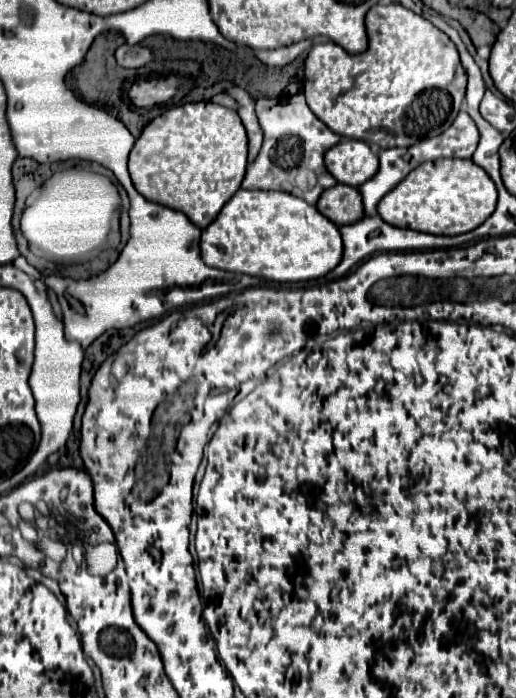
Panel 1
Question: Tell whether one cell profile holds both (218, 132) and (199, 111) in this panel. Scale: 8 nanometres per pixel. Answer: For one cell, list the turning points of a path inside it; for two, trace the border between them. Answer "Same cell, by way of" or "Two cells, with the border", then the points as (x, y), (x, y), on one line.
Same cell, by way of (203, 123)

